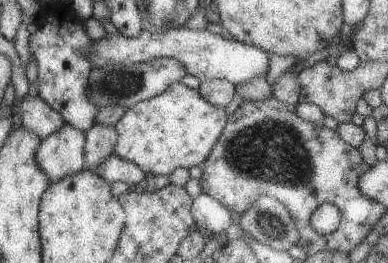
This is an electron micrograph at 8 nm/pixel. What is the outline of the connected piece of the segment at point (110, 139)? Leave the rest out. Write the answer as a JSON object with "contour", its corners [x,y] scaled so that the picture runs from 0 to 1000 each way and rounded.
{"contour":[[[245,468],[219,498],[219,643],[253,662],[253,635],[296,582],[304,498],[296,479]]]}

